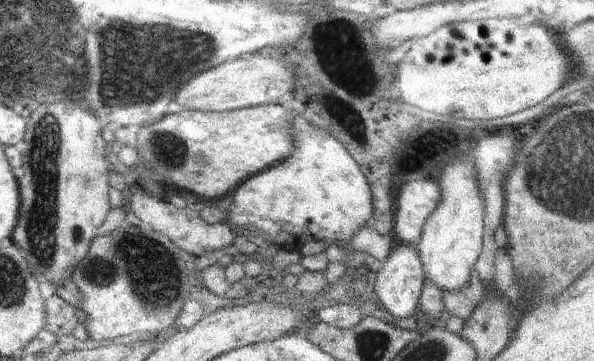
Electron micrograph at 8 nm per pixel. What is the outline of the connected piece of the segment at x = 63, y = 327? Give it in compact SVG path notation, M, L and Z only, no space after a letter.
M58 294L45 299L45 327L56 336L73 334L76 309Z

